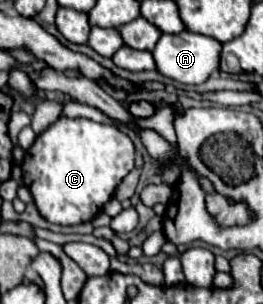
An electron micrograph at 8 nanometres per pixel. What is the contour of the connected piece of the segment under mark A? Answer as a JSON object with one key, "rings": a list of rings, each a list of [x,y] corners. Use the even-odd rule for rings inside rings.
{"rings":[[[183,31],[177,35],[161,35],[157,47],[153,49],[157,71],[169,79],[175,79],[183,85],[197,85],[207,81],[207,77],[219,69],[221,63],[221,43],[213,37],[199,35],[193,31]]]}

